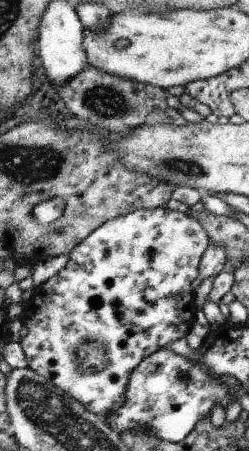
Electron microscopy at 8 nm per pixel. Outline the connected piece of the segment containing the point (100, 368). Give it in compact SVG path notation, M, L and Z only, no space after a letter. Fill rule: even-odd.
M165 206L153 209L143 207L104 221L95 231L89 233L81 243L78 243L68 251L68 260L65 266L41 283L38 288L35 288L33 296L23 303L21 318L23 319L22 325L25 326L27 332L18 341L18 344L21 346L26 361L26 368L44 377L47 381L51 381L57 389L61 389L71 399L75 399L79 405L83 405L85 407L83 411L89 411L89 413L101 415L101 417L107 416L112 411L113 404L124 394L129 373L141 363L141 360L151 355L154 351L163 348L169 342L185 337L194 324L193 317L195 317L195 312L198 308L193 303L194 291L191 290L191 281L197 277L197 267L207 244L209 244L207 235L205 235L203 227L195 219L187 217L183 212L169 210ZM89 345L95 347L95 349L89 349L89 351L97 351L97 357L87 357L85 359L83 351Z

